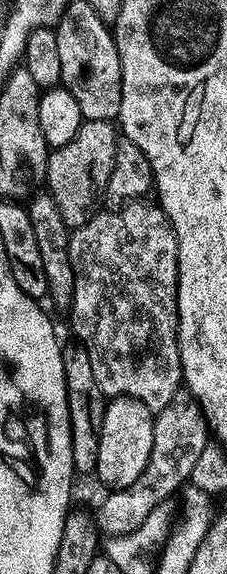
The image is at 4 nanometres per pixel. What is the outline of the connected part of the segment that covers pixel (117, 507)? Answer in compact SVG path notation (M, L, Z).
M178 396L171 399L162 410L156 411L151 456L147 468L143 468L135 484L110 492L107 500L95 510L98 531L110 538L135 532L155 508L170 501L173 498L172 494L176 495L190 481L195 460L210 438L210 431L205 425L205 414L201 411L201 405L197 403L196 398Z

